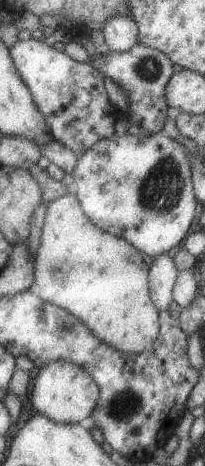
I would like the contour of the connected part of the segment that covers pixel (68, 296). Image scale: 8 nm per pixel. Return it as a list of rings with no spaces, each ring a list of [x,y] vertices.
[[[74,193],[50,202],[39,249],[34,256],[35,283],[42,301],[66,309],[75,315],[87,329],[105,343],[128,354],[138,354],[151,347],[159,337],[160,323],[157,307],[151,301],[149,289],[148,258],[131,245],[127,239],[98,229],[85,215],[79,199]]]

